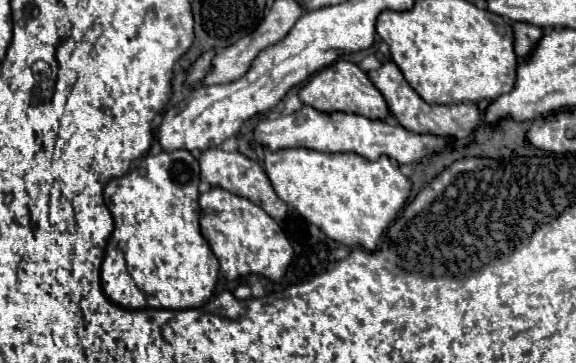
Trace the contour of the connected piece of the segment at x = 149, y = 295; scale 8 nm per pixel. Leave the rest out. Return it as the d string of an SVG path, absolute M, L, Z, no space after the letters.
M188 150L146 154L128 174L108 182L104 200L114 218L114 232L100 278L110 302L126 310L186 310L210 300L218 278L218 258L200 232L198 182L200 166Z

